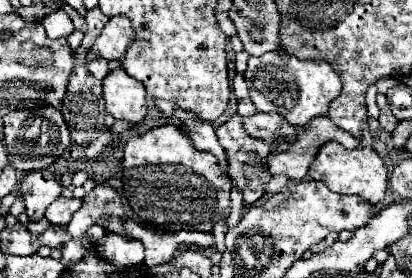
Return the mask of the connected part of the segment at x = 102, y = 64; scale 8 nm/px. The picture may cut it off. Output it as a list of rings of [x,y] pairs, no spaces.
[[[96,58],[96,60],[88,62],[88,70],[92,72],[92,76],[94,76],[94,78],[102,80],[102,78],[108,74],[108,62],[106,62],[106,60],[102,60],[102,58]]]

